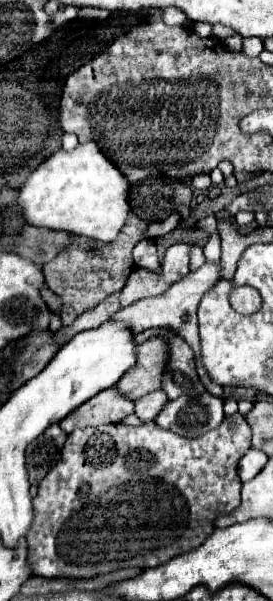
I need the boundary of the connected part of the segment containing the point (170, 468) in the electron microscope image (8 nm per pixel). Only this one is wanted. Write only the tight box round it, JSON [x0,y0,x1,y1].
[27,413,251,577]

